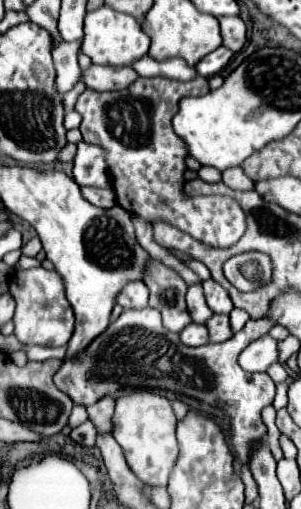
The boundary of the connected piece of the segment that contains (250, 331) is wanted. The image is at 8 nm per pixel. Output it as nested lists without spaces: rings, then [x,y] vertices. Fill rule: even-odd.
[[[124,310],[118,320],[94,338],[94,342],[70,360],[64,360],[60,370],[54,374],[54,384],[58,390],[68,394],[74,404],[94,404],[104,396],[110,396],[124,388],[144,388],[144,390],[170,390],[206,402],[220,404],[230,426],[230,440],[236,456],[248,464],[252,452],[258,444],[266,442],[266,426],[260,418],[262,408],[274,400],[274,382],[268,374],[248,374],[238,366],[240,352],[252,342],[262,338],[274,322],[268,318],[250,320],[238,334],[222,344],[206,344],[198,348],[184,346],[178,334],[168,332],[162,326],[158,310]]]

